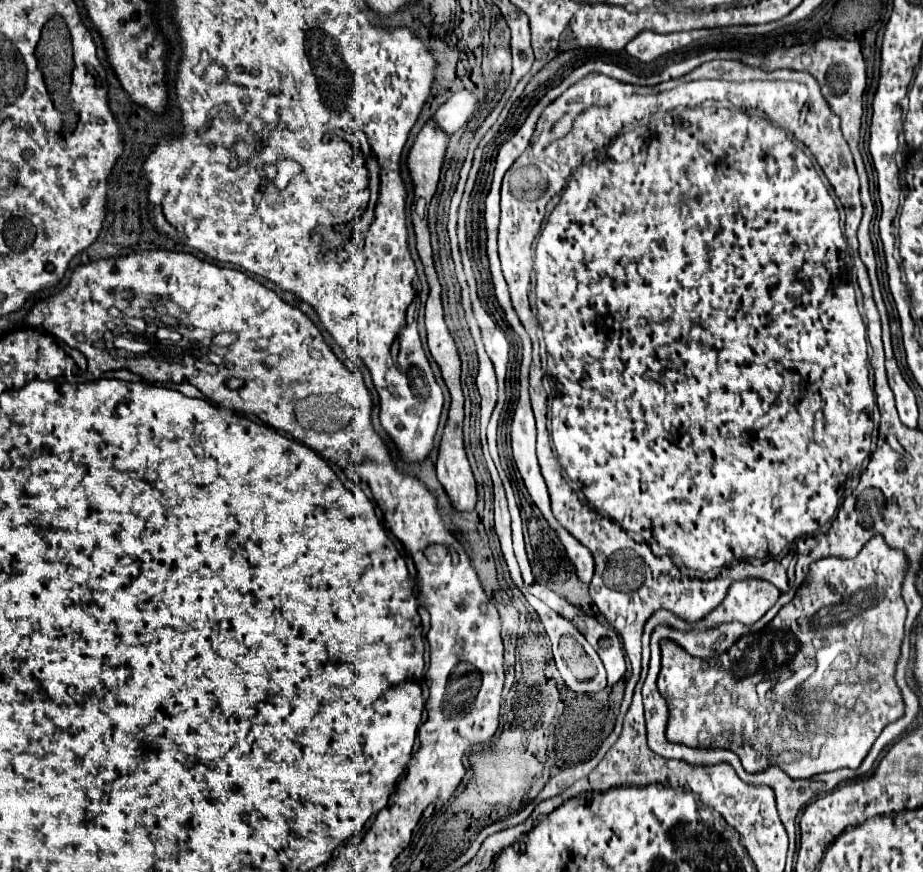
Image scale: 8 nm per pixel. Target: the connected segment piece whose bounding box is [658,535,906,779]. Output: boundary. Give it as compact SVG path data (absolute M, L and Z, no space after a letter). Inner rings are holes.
M876 535L864 545L858 557L860 559L830 557L816 561L810 567L806 583L796 591L796 597L780 609L774 623L760 633L746 635L742 641L736 641L730 653L698 659L688 657L688 653L684 653L676 643L662 641L662 671L658 675L658 689L670 707L666 737L688 747L730 749L740 757L742 767L748 773L758 773L768 765L778 765L792 779L808 779L822 771L842 767L856 769L868 755L880 731L904 715L904 701L896 685L895 672L906 621L906 605L900 597L906 573L904 553L890 549L884 539ZM833 586L844 590L833 591ZM845 589L850 595L848 600ZM736 665L748 665L746 673L736 673ZM818 671L824 671L822 679L818 677ZM782 675L784 680L774 685L771 700L784 700L784 723L774 725L774 721L768 721L768 709L764 709L760 701L752 701L752 697L760 697L756 687L758 681L772 681Z

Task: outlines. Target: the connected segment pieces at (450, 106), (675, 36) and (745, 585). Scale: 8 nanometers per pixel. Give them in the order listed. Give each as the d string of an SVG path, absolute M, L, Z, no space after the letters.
M462 89L454 93L436 113L434 113L434 125L442 127L440 131L448 137L454 135L462 125L468 123L468 119L474 115L476 107L480 103L480 95L468 89Z
M642 31L640 35L636 35L628 45L626 51L636 57L638 61L650 63L656 57L670 53L674 49L680 49L684 45L690 43L690 33L668 33L668 35L660 35L660 33L652 33L652 31Z
M744 579L744 581L732 583L732 587L730 587L726 599L722 601L722 605L720 605L714 613L710 613L708 617L704 617L704 621L686 623L686 621L682 621L680 617L676 617L676 615L672 615L672 613L668 613L668 611L656 611L656 613L652 615L652 619L654 619L656 627L658 627L660 623L666 623L666 625L670 625L670 627L674 627L674 629L678 629L678 631L682 631L682 633L686 633L686 631L712 629L712 627L718 627L718 625L728 623L728 621L738 621L738 623L744 623L744 625L754 625L776 601L778 601L778 589L776 589L774 585L770 585L768 581L760 581L760 579Z

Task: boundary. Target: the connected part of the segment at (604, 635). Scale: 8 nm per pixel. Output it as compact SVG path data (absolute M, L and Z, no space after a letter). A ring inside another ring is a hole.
M506 489L506 495L508 495L508 505L510 505L510 515L512 515L512 539L514 539L514 553L516 553L516 561L518 561L518 565L520 565L520 569L522 569L522 579L524 579L524 585L528 587L528 591L532 593L532 595L536 595L538 599L542 599L550 609L554 609L558 615L562 615L564 619L568 619L584 637L586 637L586 641L596 649L596 653L600 655L600 659L602 659L602 663L604 663L604 667L606 667L606 673L608 673L608 685L614 685L614 683L618 683L622 677L624 677L624 671L626 671L626 665L624 665L624 651L622 651L622 645L620 645L620 639L618 639L618 635L616 635L616 631L612 629L612 627L606 627L606 625L600 625L598 621L596 621L596 617L592 617L592 615L586 615L582 609L576 609L574 605L568 605L566 601L564 601L564 597L560 597L558 593L552 593L552 589L548 589L548 587L544 587L544 585L540 585L540 583L536 583L534 581L534 575L532 575L532 571L530 571L530 561L528 561L528 557L526 557L526 549L524 549L524 535L522 535L522 521L520 521L520 509L518 509L518 505L516 505L516 499L514 499L514 493L512 491L508 491Z

